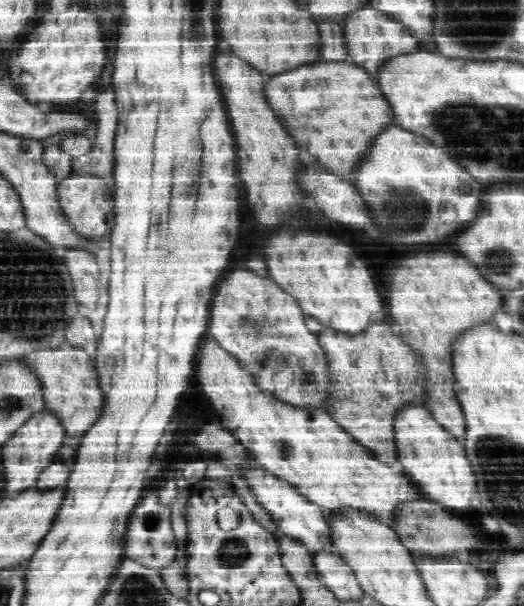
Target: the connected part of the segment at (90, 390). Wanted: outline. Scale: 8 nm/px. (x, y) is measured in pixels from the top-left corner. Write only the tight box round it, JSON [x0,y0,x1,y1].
[26,347,106,439]

